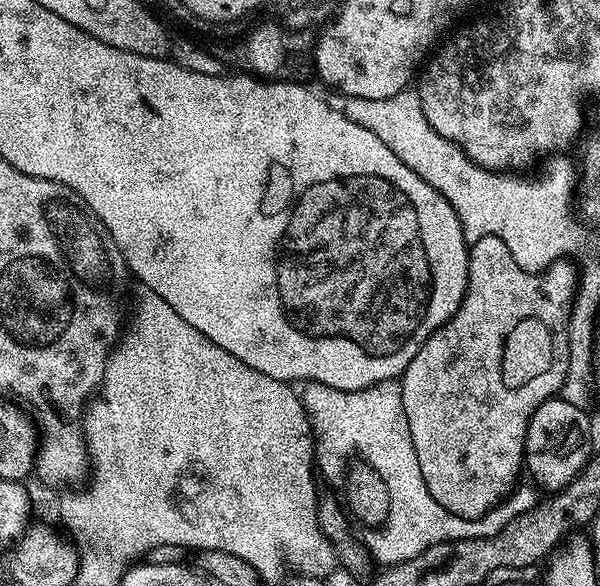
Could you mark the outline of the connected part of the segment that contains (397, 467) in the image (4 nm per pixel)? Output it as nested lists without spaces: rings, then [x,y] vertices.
[[[399,381],[378,382],[361,390],[339,390],[326,384],[309,382],[303,387],[302,401],[312,425],[312,437],[316,443],[314,462],[319,473],[328,478],[343,479],[349,461],[347,458],[357,450],[359,461],[378,472],[378,476],[382,476],[382,484],[386,484],[386,492],[390,492],[388,521],[377,533],[381,534],[376,542],[366,546],[367,553],[371,557],[373,554],[381,562],[381,567],[397,566],[418,556],[436,542],[493,538],[503,526],[514,520],[514,516],[526,512],[538,501],[537,491],[531,485],[520,484],[480,518],[466,519],[446,512],[446,508],[430,496],[422,480],[418,456],[414,456],[414,440],[410,440],[410,424],[406,424],[406,412],[402,408]]]

